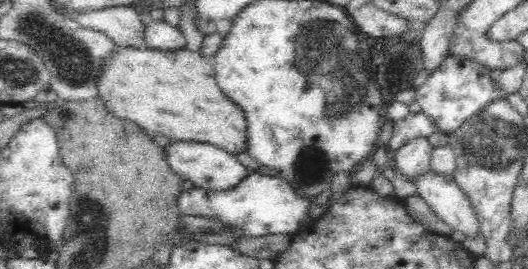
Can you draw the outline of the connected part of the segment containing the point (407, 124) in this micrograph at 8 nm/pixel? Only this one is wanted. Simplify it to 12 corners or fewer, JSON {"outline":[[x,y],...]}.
{"outline":[[422,112],[409,113],[394,123],[386,147],[393,153],[408,139],[436,131]]}

